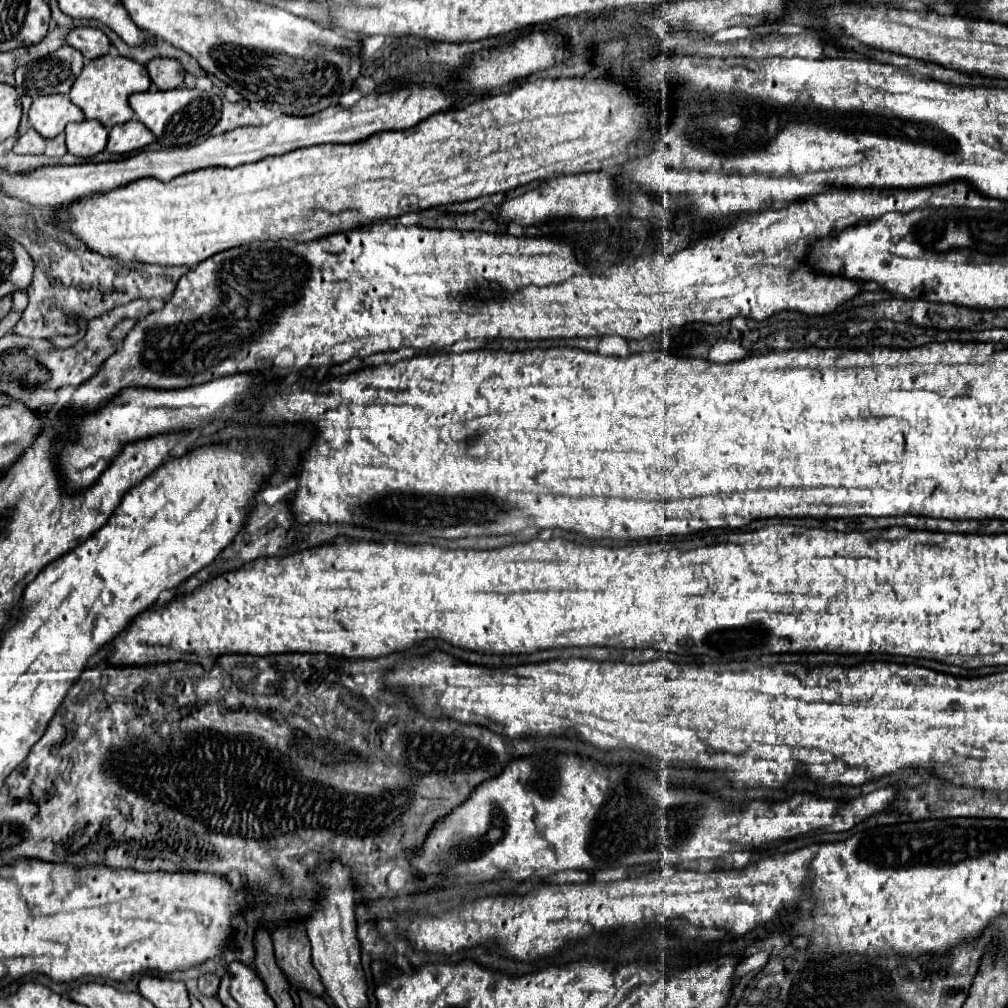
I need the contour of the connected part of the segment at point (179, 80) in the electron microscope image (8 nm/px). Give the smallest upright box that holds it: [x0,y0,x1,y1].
[148,59,186,89]

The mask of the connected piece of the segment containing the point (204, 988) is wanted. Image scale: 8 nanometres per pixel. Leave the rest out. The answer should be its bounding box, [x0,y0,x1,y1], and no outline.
[198,973,220,995]

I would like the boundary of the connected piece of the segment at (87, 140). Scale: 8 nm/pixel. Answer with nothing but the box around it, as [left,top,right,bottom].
[66,121,108,159]

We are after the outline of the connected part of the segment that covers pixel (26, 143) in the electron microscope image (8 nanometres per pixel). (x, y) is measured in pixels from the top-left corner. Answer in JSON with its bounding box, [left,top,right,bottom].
[14,129,46,155]

